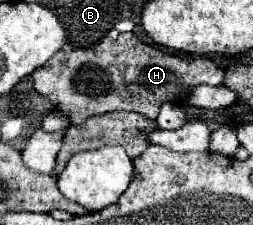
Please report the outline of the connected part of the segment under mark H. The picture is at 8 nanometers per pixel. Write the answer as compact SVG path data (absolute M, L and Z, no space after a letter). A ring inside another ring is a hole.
M120 33L116 41L104 37L98 45L90 49L74 49L72 53L64 53L64 51L54 53L54 57L46 61L46 65L42 65L40 69L32 73L32 81L34 81L34 89L40 95L48 97L48 101L56 109L66 111L74 125L82 125L88 117L104 115L110 111L136 111L154 121L158 117L158 109L162 103L174 103L178 101L178 97L184 97L186 93L190 93L190 89L204 85L204 83L224 85L224 71L206 57L182 59L170 51L142 43L134 33Z

